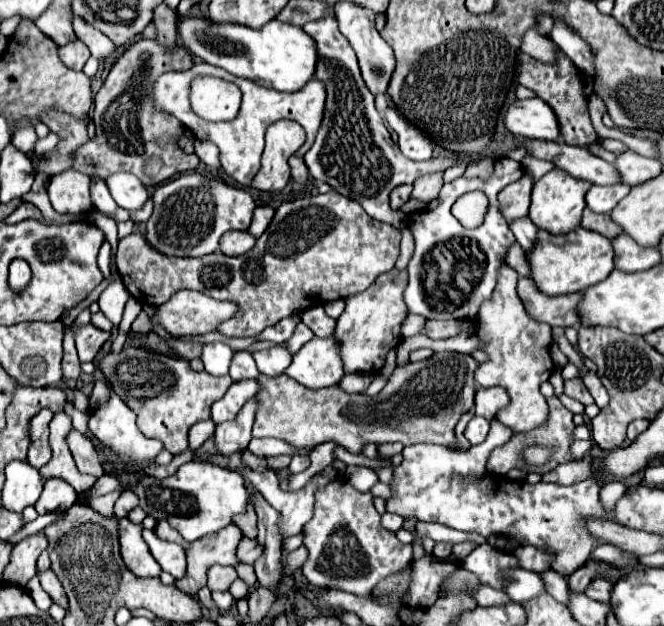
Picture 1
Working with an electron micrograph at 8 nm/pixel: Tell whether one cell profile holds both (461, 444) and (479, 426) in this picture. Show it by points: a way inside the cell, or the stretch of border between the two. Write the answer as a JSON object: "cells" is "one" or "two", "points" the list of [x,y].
{"cells":"two","points":[[471,445],[470,441],[464,436],[464,430],[466,429],[468,422],[475,415]]}

